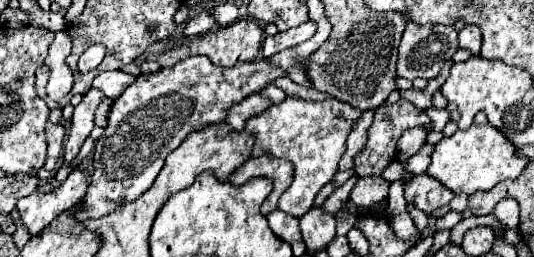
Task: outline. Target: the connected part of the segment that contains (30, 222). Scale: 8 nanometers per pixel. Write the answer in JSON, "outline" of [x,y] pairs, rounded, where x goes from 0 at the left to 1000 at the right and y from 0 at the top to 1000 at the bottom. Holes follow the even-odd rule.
{"outline":[[[135,661],[120,708],[109,708],[109,724],[97,724],[90,693],[79,693],[56,763],[34,770],[34,825],[45,879],[56,895],[60,918],[67,918],[105,840],[139,809],[157,770],[161,732],[165,700],[150,661]],[[82,724],[94,724],[94,747],[75,755]]]}

